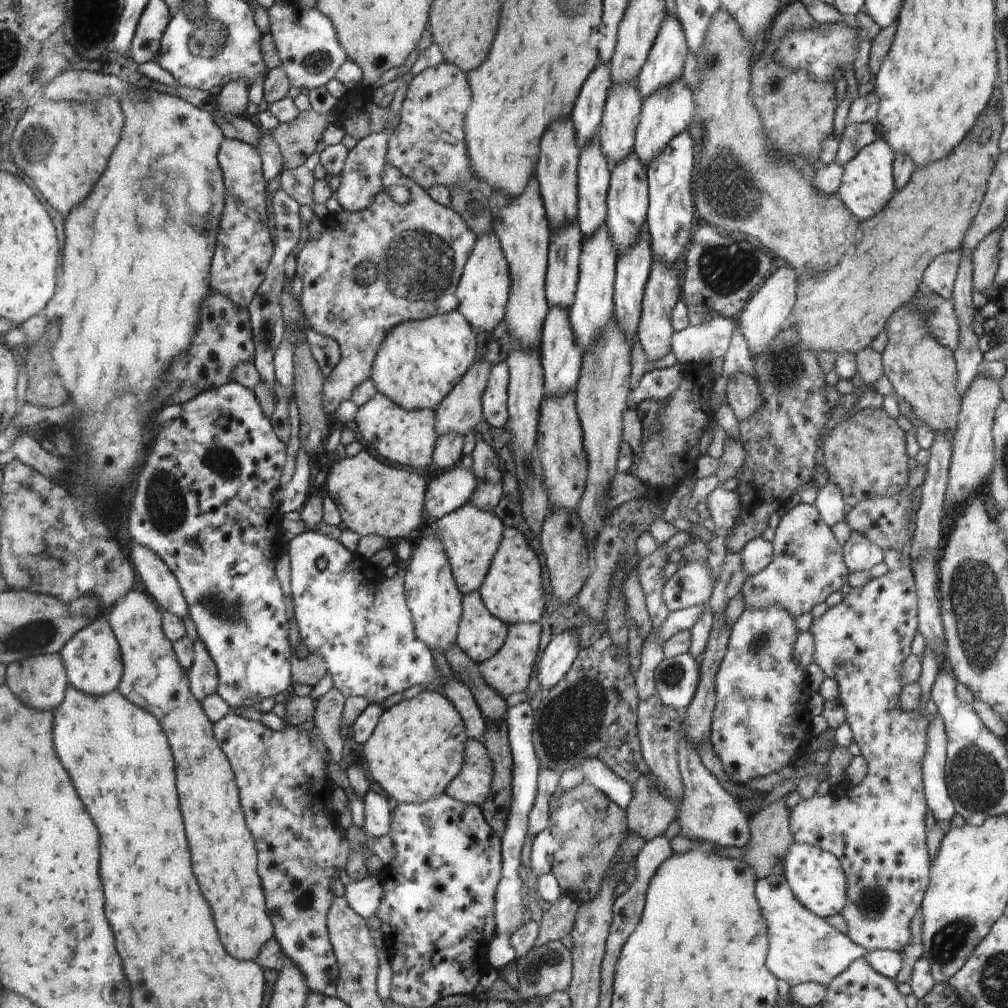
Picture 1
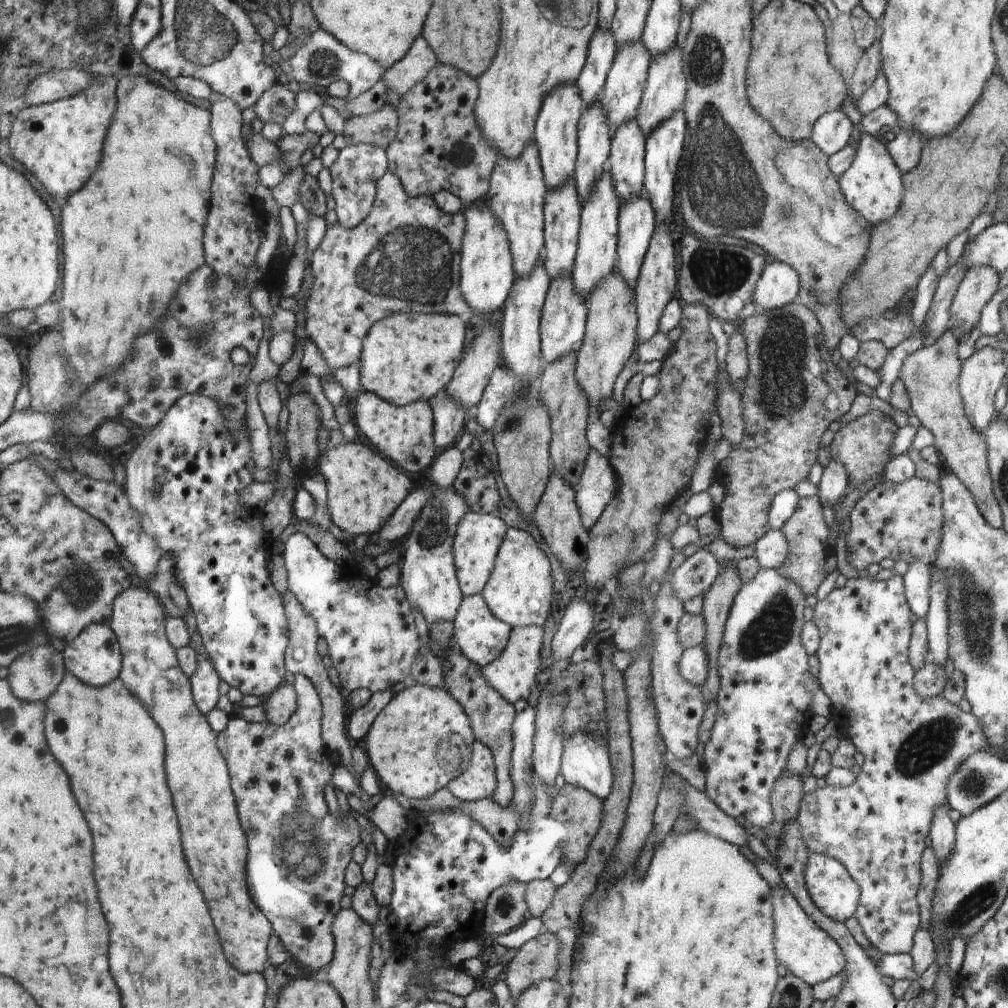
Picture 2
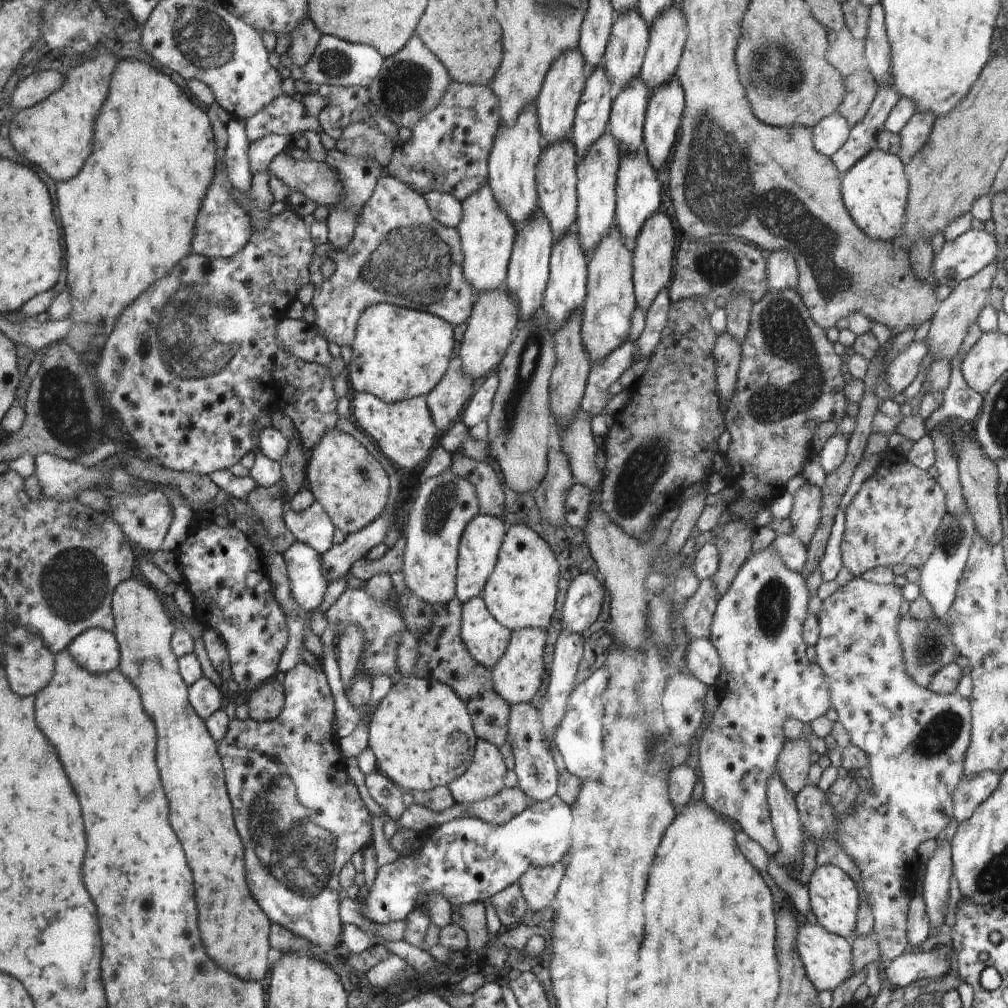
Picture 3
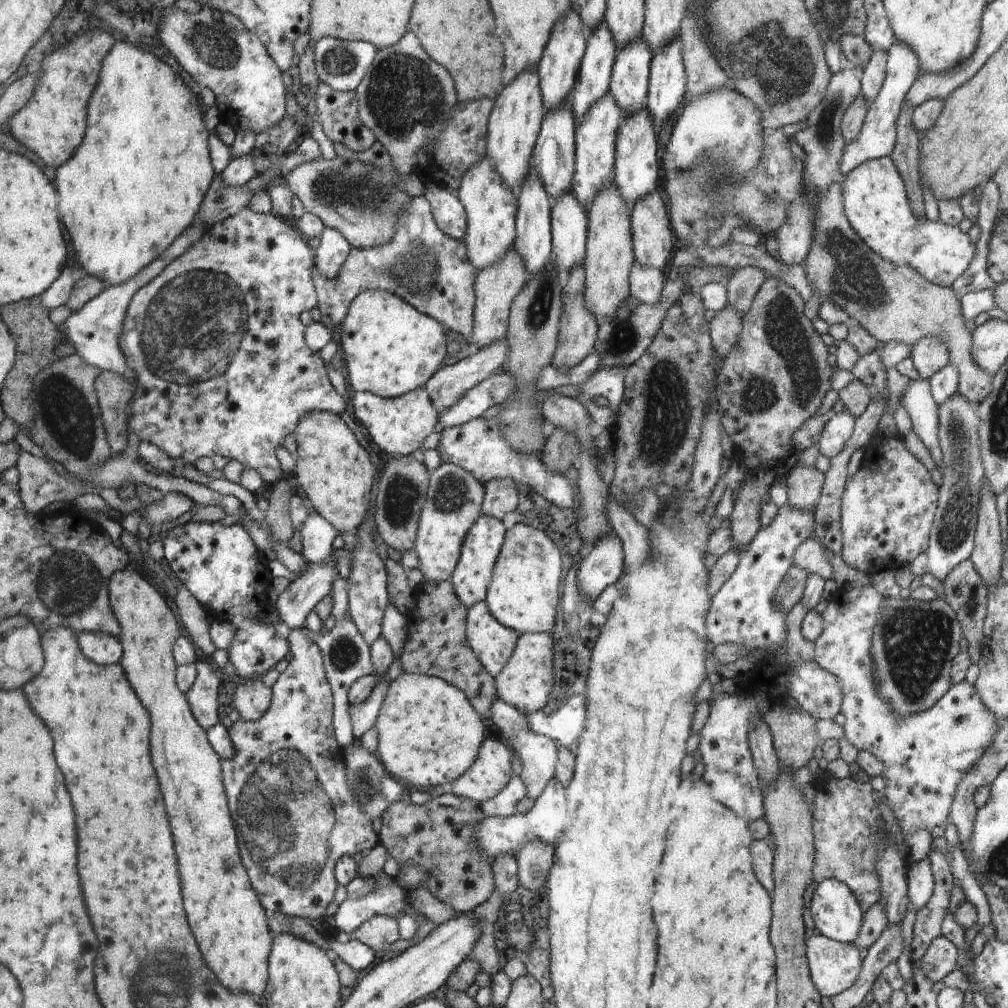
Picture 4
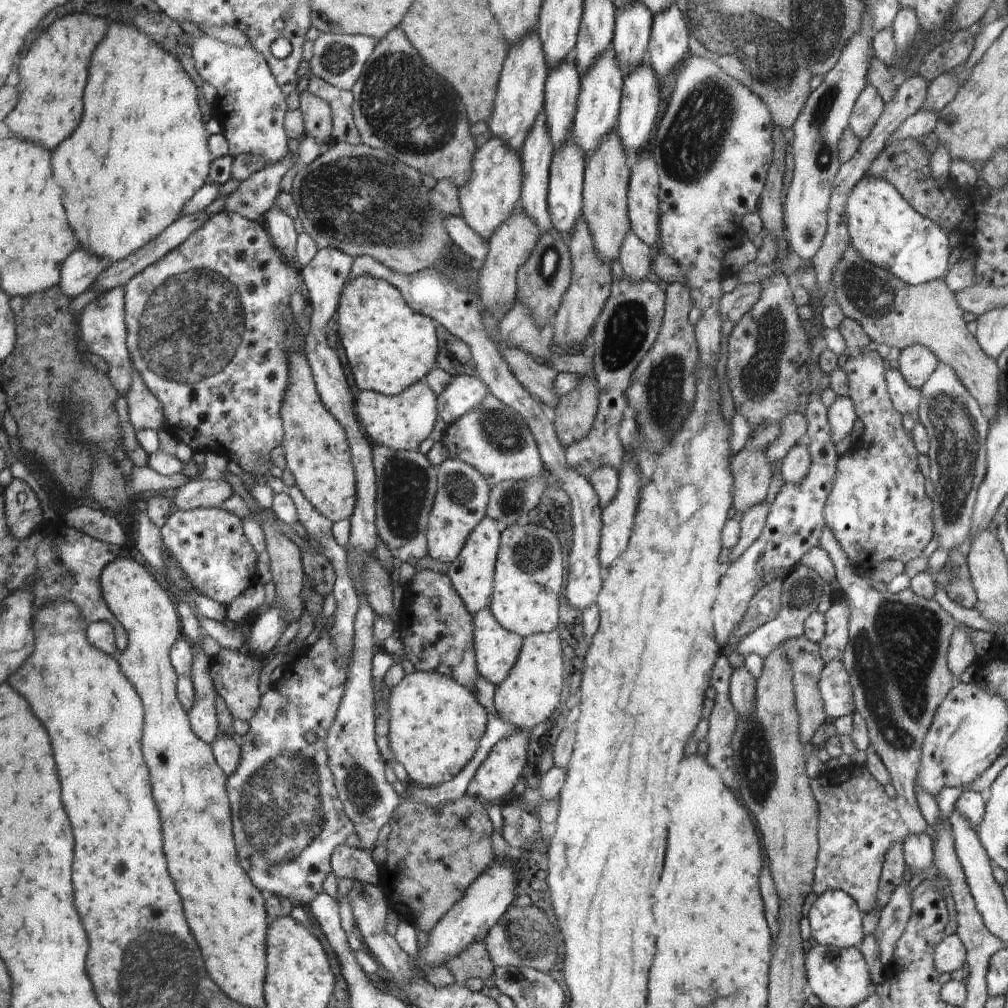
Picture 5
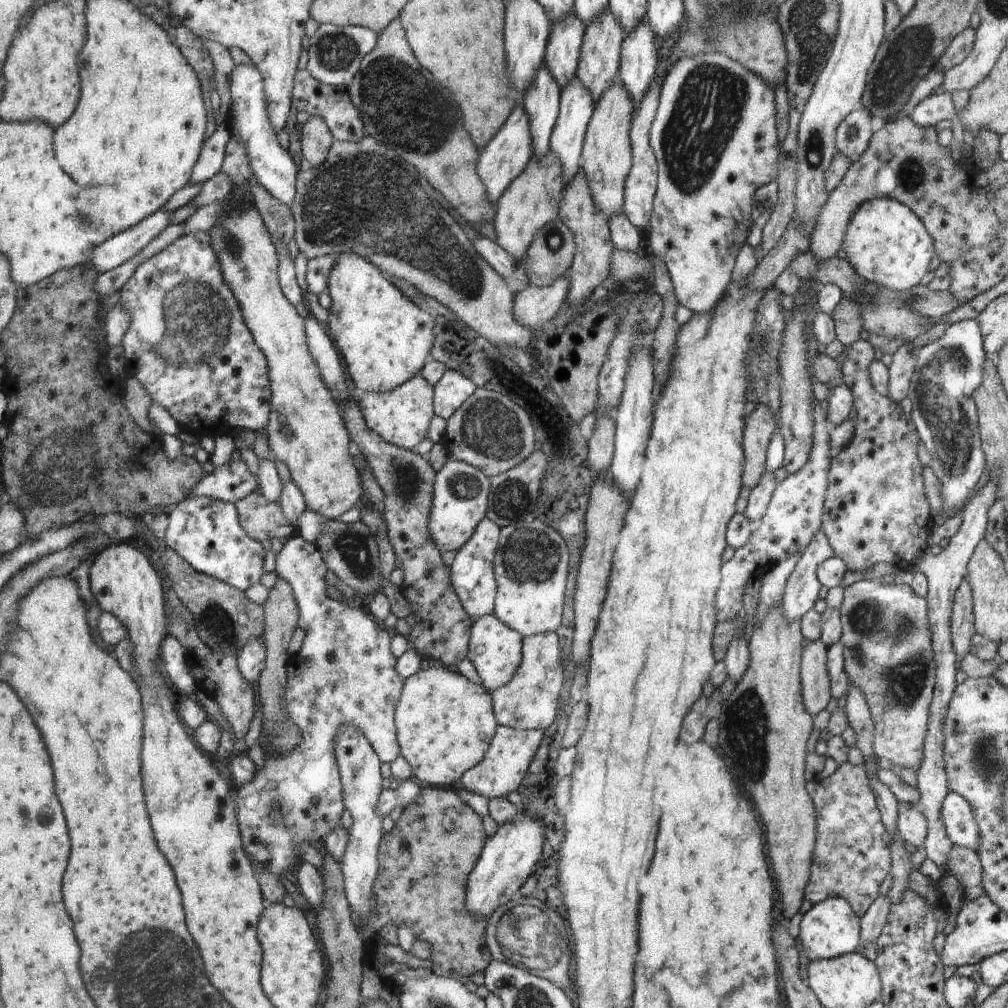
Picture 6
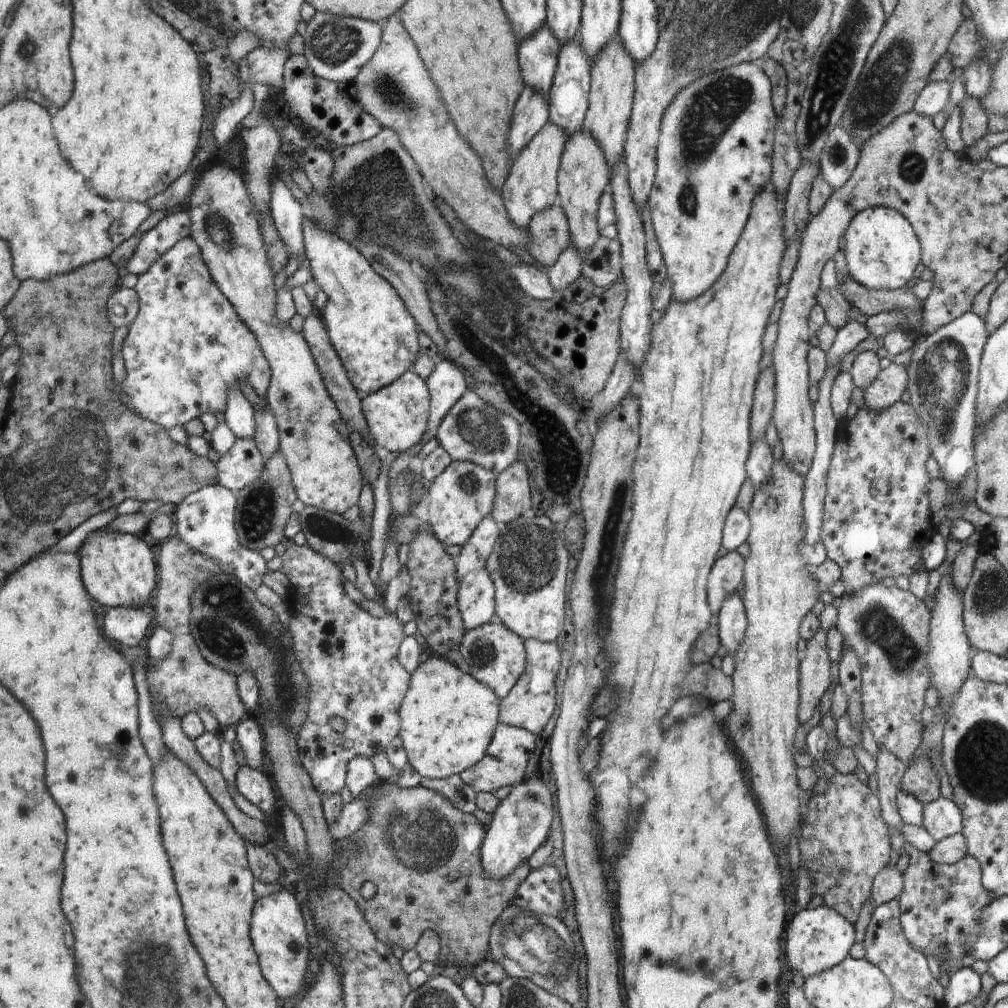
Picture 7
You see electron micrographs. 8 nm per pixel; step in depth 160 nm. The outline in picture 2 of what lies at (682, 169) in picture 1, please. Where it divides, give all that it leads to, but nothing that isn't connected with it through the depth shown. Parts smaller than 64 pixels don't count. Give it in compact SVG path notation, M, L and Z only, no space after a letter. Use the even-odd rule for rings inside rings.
M678 109L666 121L660 124L646 138L646 180L644 192L650 196L652 206L660 211L661 222L668 224L672 216L672 198L674 198L674 180L678 162L683 156L684 138L686 138L686 117L683 109Z

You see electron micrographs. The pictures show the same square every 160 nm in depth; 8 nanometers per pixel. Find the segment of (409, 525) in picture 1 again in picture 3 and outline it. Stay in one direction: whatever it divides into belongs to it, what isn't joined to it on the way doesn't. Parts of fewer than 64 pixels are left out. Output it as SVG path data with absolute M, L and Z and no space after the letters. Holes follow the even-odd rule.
M332 427L309 451L308 468L307 468L307 489L312 493L316 502L322 505L330 520L338 530L349 534L362 530L368 526L376 516L380 516L382 508L386 506L388 500L388 476L382 468L382 464L368 454L368 450L356 442L354 437L348 433Z

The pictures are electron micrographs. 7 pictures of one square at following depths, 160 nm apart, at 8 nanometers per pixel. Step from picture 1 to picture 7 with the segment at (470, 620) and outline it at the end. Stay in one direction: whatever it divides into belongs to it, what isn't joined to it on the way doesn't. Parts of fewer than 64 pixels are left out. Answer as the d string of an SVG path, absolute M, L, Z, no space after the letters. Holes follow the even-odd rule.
M498 620L465 632L459 642L459 650L467 666L466 672L469 671L472 678L491 687L500 698L506 697L514 688L527 661L524 640Z

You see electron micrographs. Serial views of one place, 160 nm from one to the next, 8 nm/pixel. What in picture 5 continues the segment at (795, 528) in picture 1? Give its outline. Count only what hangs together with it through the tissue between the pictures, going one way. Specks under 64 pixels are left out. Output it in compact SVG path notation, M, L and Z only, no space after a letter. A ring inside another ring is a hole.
M805 438L799 440L784 455L780 472L785 483L804 481L811 468L811 453Z

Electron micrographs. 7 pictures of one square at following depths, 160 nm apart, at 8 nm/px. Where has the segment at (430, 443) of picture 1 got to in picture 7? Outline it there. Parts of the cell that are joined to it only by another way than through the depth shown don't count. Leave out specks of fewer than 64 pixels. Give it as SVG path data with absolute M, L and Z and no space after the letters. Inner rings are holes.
M411 369L391 385L369 394L362 400L363 415L367 419L371 440L376 447L385 448L393 453L402 453L420 442L426 434L430 408L430 391L427 384L424 384L424 379Z

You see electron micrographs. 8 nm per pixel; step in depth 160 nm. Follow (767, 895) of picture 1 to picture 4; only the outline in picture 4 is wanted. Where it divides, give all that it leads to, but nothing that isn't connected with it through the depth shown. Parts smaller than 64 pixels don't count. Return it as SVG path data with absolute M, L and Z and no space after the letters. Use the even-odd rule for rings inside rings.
M813 934L807 940L807 955L811 978L820 994L828 998L850 989L862 972L863 959L853 942L841 943Z

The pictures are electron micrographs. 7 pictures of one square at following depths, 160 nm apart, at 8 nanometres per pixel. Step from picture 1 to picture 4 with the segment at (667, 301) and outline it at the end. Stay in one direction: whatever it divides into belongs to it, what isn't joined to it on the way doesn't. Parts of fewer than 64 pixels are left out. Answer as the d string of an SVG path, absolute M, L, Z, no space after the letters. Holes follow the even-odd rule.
M658 189L636 200L631 219L636 260L662 270L672 252L672 230L666 204Z

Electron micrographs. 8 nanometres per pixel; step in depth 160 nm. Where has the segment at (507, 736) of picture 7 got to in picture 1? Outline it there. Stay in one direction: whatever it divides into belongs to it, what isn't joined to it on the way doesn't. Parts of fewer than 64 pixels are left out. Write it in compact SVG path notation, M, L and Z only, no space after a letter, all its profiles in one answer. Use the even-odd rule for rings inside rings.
M468 740L464 774L448 786L448 795L459 802L480 807L494 785L494 763L483 742Z

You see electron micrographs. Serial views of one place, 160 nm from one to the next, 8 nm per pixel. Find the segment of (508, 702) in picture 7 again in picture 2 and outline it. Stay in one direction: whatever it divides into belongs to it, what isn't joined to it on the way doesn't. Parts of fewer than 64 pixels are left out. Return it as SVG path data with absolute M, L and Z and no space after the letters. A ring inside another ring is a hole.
M536 625L527 627L516 627L514 632L510 634L508 646L495 658L490 664L481 668L481 673L491 685L499 691L505 699L515 703L520 698L527 699L530 696L530 690L536 682L538 670L540 670L540 654L542 654L542 636L544 636L545 628L538 628Z

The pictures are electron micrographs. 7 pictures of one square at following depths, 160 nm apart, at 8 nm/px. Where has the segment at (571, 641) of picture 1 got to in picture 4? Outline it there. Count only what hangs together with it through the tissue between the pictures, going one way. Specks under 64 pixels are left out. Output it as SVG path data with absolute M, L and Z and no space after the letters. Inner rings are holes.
M604 533L590 548L578 569L577 583L592 601L623 573L623 544L615 533Z

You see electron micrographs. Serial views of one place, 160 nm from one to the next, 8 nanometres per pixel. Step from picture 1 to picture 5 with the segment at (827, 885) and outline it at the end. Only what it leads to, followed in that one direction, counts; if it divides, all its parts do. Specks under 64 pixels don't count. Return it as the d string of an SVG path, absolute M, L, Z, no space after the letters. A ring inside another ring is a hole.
M827 890L817 898L808 914L811 937L818 944L852 948L863 942L864 912L844 891Z

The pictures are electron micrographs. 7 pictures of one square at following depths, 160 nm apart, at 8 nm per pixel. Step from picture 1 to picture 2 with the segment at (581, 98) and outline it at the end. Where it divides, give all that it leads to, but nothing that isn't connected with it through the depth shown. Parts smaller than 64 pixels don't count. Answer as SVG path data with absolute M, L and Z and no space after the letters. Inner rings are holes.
M598 27L589 42L586 60L575 80L589 106L598 101L617 48L610 29Z

